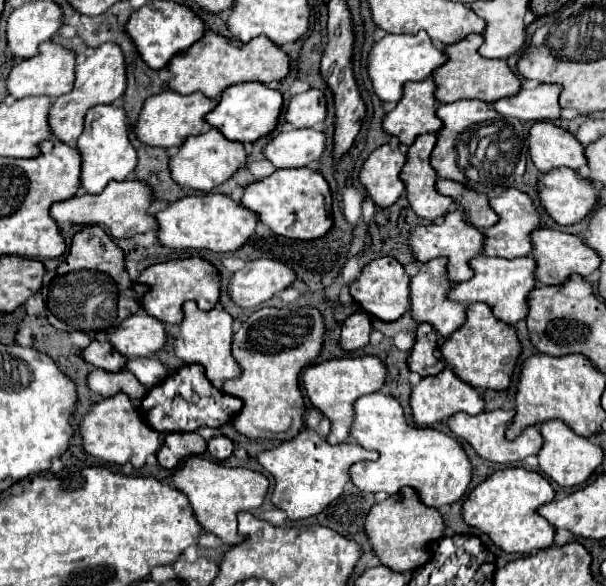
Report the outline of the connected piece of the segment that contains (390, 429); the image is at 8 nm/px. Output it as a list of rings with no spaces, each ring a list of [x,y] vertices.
[[[374,392],[354,402],[354,422],[350,436],[362,448],[376,450],[380,454],[380,458],[374,462],[356,462],[350,466],[350,482],[360,492],[396,494],[402,486],[410,486],[414,492],[418,492],[422,504],[440,508],[460,500],[470,484],[472,468],[462,446],[444,432],[410,426],[398,400],[388,394]]]

